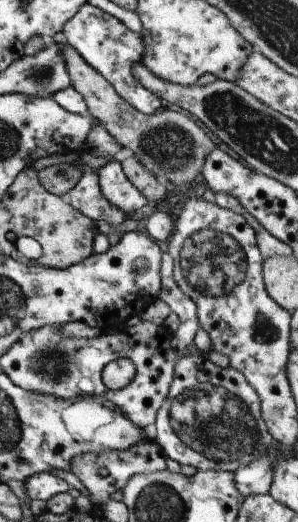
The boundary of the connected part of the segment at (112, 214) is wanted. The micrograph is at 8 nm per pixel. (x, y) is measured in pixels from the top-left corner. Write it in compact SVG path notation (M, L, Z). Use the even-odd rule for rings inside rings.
M84 171L80 181L64 197L66 203L74 209L89 217L92 221L106 221L106 223L118 224L124 222L130 215L125 214L102 195L99 186L97 172Z

